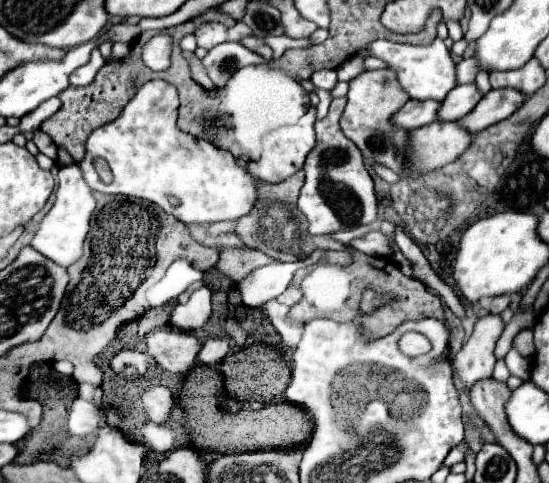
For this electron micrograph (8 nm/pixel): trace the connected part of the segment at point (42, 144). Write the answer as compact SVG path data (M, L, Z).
M37 131L37 133L33 135L33 143L37 145L37 149L39 149L41 153L45 153L47 157L51 157L51 159L55 161L55 149L53 149L53 141L51 141L49 135L45 135L43 131Z

